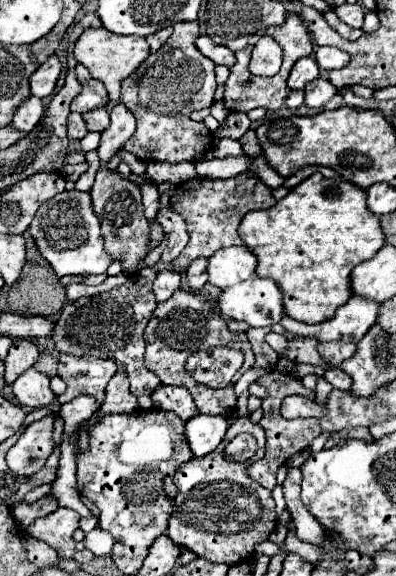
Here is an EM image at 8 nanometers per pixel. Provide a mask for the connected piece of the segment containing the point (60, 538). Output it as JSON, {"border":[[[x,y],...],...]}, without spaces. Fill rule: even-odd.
{"border":[[[58,507],[54,513],[36,519],[26,531],[48,543],[60,557],[74,557],[74,539],[72,533],[78,529],[80,515],[72,509]]]}

